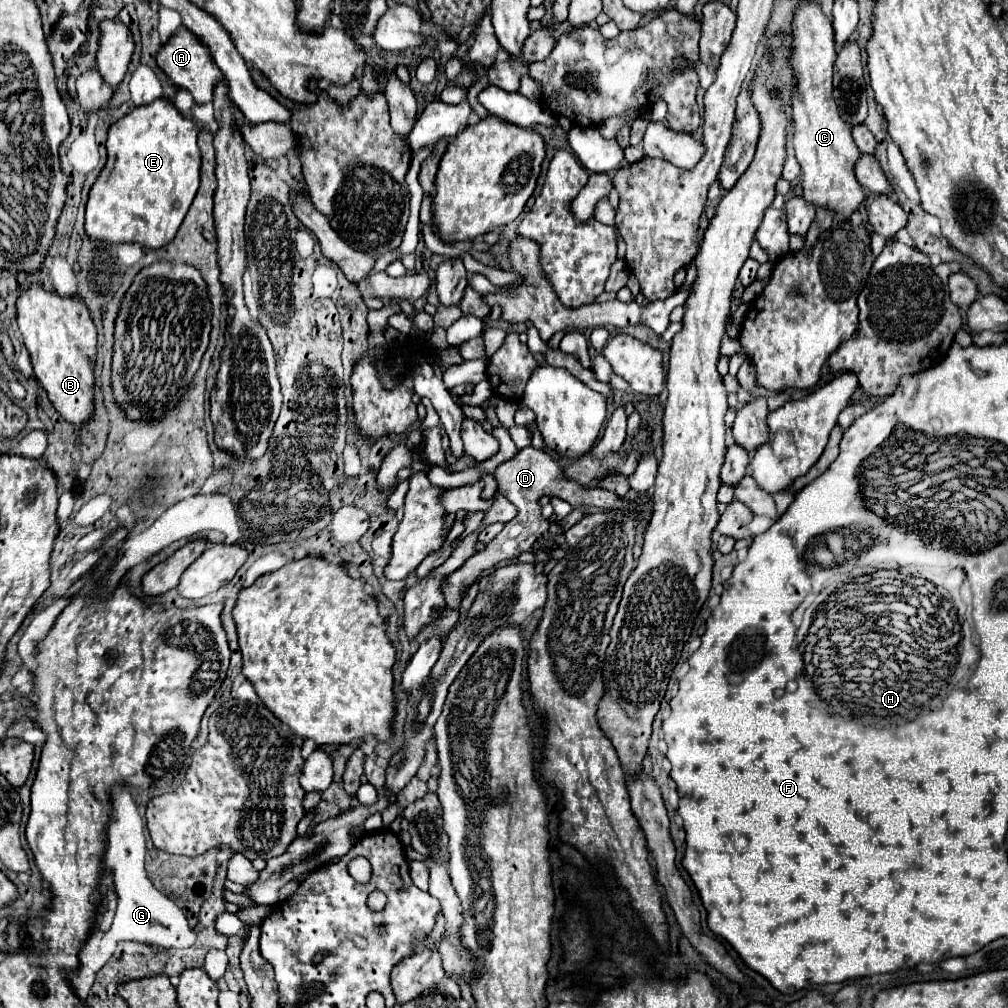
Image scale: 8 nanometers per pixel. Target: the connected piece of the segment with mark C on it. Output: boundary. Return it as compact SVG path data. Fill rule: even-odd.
M818 1L800 5L792 21L792 69L798 79L798 89L792 97L794 109L794 151L802 169L802 195L814 207L826 207L848 219L866 201L868 193L854 177L854 165L860 151L850 135L850 125L838 117L838 107L832 99L832 67L836 61L834 29L822 13Z

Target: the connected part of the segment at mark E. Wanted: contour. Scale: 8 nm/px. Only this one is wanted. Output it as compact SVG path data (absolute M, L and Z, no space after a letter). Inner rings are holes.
M164 97L150 105L134 107L134 111L118 119L108 131L108 163L88 195L84 225L88 237L108 243L140 243L146 249L160 249L168 245L176 237L176 231L200 185L198 133L200 127L192 119L186 119L174 103Z

